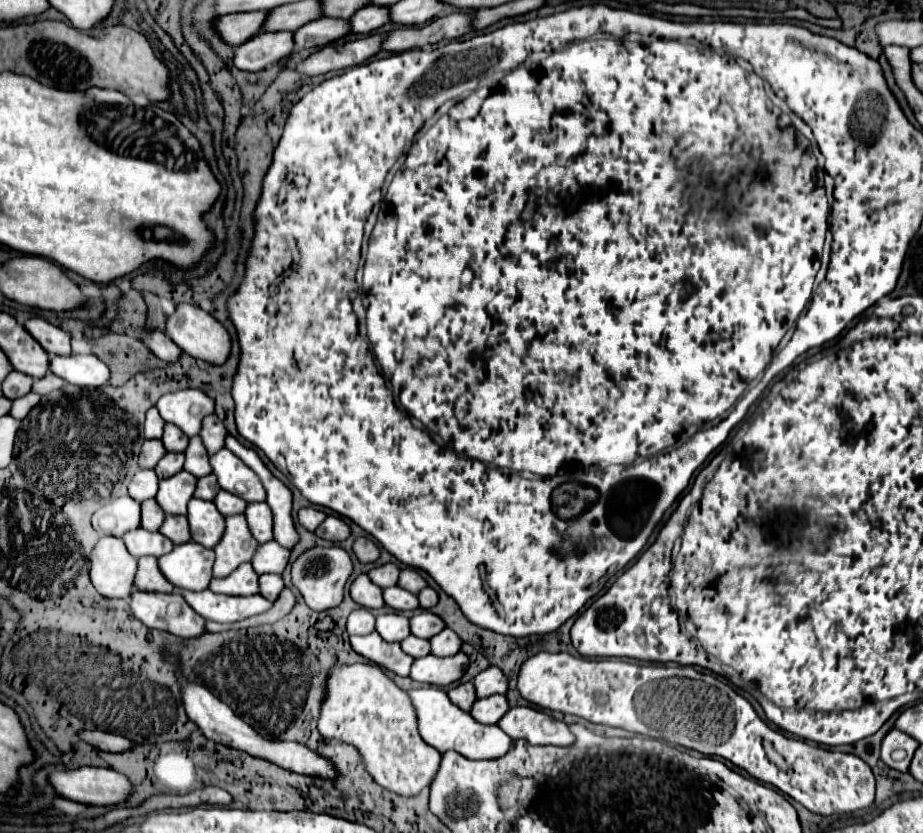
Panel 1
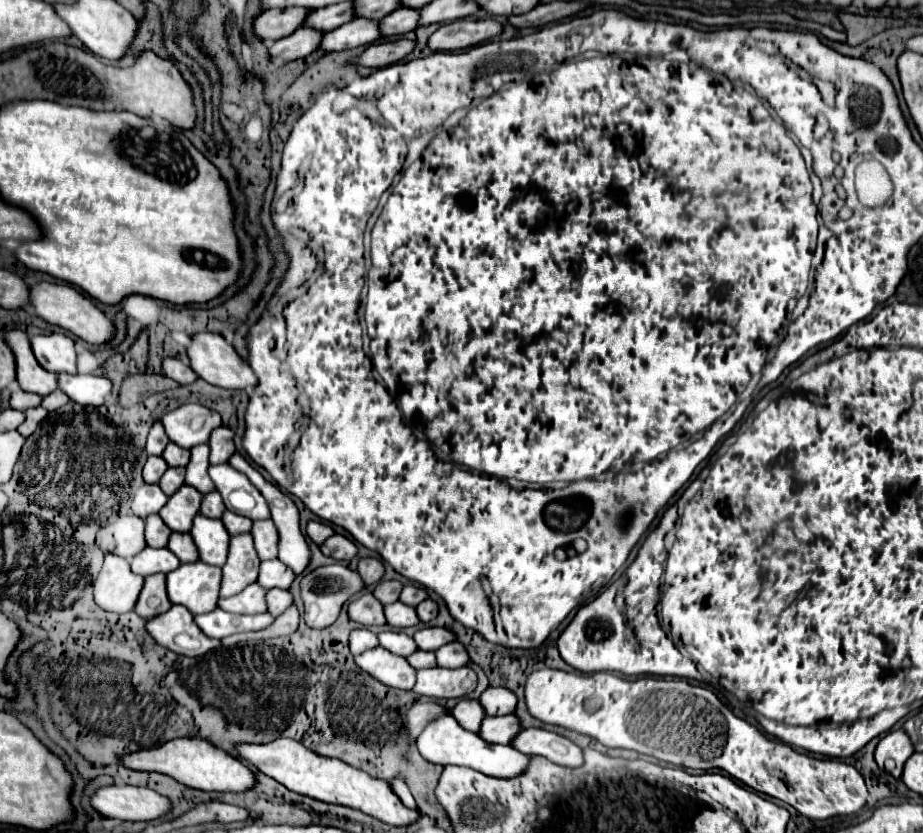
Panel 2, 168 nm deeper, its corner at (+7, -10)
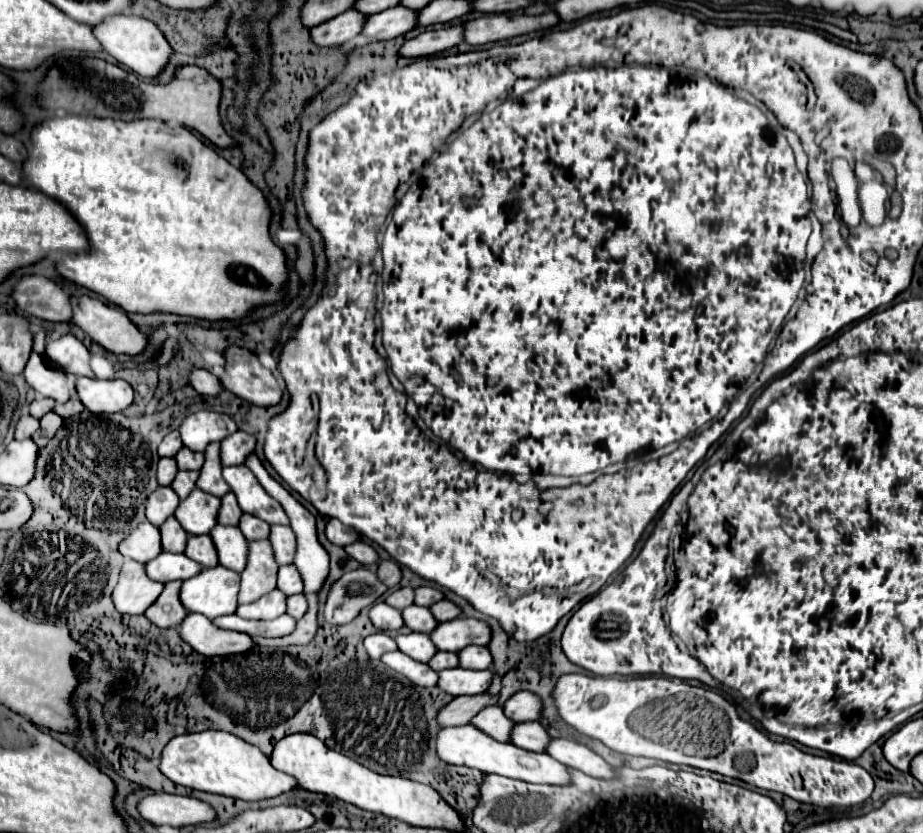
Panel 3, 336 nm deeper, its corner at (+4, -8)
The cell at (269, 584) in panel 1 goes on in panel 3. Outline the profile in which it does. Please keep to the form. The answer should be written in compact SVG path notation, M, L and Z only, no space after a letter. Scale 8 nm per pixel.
M289 595L287 597L287 615L291 617L303 617L303 613L307 611L307 601L303 595Z

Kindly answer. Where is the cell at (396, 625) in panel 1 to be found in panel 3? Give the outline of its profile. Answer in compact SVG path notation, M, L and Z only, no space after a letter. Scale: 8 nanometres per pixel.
M399 633L395 637L395 643L397 643L399 651L403 651L405 655L409 655L421 663L427 663L437 651L435 645L431 645L429 635L425 635L425 633L407 633L407 635Z

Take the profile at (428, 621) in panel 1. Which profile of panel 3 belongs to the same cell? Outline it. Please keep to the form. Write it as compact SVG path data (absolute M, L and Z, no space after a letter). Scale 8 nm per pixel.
M457 617L447 623L439 623L431 633L431 641L439 651L457 651L471 643L487 645L489 641L489 627L477 619Z

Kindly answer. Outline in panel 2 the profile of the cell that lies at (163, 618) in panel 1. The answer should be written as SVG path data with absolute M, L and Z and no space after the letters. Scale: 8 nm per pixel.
M172 605L170 611L150 619L146 629L156 643L186 657L200 657L220 647L220 639L206 637L200 627L196 627L192 613L182 605Z

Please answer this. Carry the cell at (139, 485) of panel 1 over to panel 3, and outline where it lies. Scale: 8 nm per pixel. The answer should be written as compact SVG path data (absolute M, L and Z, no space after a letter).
M157 487L147 499L147 509L145 509L147 519L159 527L169 515L175 513L177 505L179 505L179 497L171 487Z

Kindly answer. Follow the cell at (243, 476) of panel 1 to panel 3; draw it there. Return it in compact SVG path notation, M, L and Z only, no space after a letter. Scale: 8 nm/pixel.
M245 465L235 467L223 467L223 479L231 487L231 491L237 495L239 507L243 513L251 513L269 525L289 525L289 519L283 511L283 507L265 493L265 489L259 485L255 475Z

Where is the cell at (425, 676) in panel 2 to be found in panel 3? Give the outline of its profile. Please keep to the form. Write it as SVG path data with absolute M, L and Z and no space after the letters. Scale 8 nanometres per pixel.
M443 669L439 671L437 687L453 697L457 695L477 695L485 693L491 683L493 671L467 671L467 669Z

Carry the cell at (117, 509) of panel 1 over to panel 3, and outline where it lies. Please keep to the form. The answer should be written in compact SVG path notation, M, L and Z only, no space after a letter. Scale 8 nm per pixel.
M149 521L137 525L121 543L119 553L127 559L135 559L139 563L151 561L151 557L157 557L161 553L161 541L159 541L159 529L151 525Z

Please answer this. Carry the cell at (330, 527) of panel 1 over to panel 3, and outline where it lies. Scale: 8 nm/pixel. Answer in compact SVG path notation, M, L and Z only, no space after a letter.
M355 541L353 545L345 545L343 547L345 553L349 557L353 557L355 561L359 561L361 565L371 565L371 563L377 563L377 553L371 545L363 543L363 541Z

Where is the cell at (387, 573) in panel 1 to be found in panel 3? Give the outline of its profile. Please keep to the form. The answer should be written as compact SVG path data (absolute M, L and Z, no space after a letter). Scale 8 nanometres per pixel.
M401 587L401 589L393 591L393 593L389 593L385 597L385 603L395 607L395 609L403 609L403 607L413 603L413 589L411 587Z

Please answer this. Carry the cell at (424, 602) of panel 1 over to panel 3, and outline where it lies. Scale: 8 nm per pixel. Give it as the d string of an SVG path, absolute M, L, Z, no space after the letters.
M447 599L433 603L429 609L431 609L433 617L435 617L439 623L443 623L443 621L451 621L451 619L459 617L459 613L461 613L461 611L459 611L451 601L447 601Z

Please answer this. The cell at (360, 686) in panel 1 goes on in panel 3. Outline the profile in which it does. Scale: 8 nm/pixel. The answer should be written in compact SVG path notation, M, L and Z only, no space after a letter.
M471 695L471 697L455 697L451 703L447 703L445 707L439 709L437 713L437 723L441 727L449 727L449 725L465 725L471 721L471 717L483 709L485 705L493 705L497 703L497 697L493 695Z

